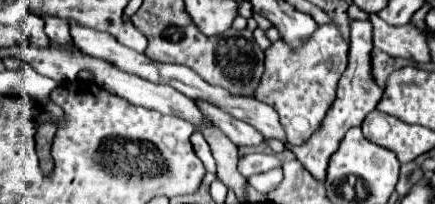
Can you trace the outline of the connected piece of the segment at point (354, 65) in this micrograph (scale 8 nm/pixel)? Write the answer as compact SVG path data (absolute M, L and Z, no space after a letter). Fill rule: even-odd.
M351 22L351 48L349 48L349 64L347 70L343 74L343 78L339 80L339 90L337 90L337 98L333 102L333 106L329 108L321 128L309 138L307 144L303 146L291 146L291 152L295 154L295 158L319 180L325 182L327 178L327 166L329 166L329 158L337 152L339 142L343 140L345 132L349 128L361 126L361 122L365 120L365 116L375 110L375 106L379 104L381 96L383 96L383 88L375 82L373 74L371 74L371 50L373 50L373 28L369 22Z

